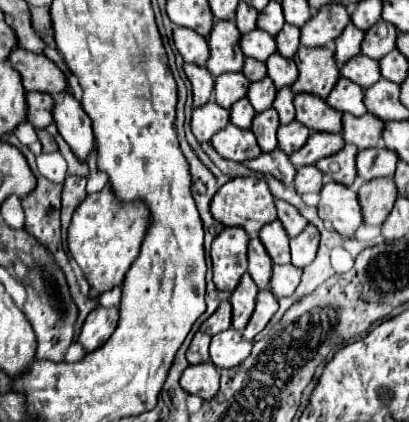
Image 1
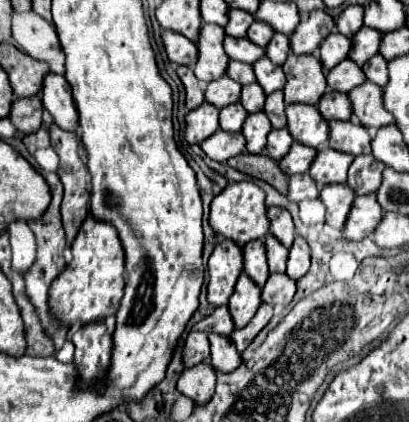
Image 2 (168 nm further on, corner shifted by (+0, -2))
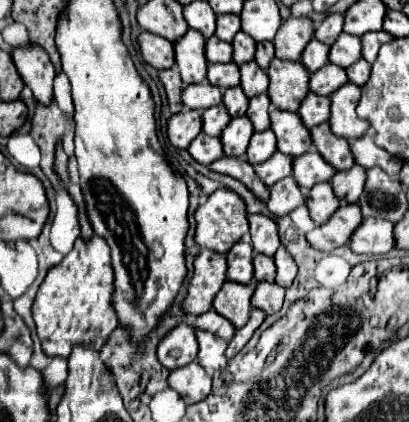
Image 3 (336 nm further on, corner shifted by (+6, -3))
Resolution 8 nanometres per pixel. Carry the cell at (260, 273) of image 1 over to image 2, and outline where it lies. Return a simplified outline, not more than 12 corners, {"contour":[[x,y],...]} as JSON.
{"contour":[[260,239],[244,245],[244,271],[258,287],[270,275]]}

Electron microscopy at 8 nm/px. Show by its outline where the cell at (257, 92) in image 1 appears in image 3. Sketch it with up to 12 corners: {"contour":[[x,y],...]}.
{"contour":[[240,86],[224,92],[224,106],[232,118],[246,114],[248,98]]}

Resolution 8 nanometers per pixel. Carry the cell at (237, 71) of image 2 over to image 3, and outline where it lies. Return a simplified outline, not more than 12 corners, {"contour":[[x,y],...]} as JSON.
{"contour":[[208,64],[206,78],[222,90],[240,84],[238,66]]}

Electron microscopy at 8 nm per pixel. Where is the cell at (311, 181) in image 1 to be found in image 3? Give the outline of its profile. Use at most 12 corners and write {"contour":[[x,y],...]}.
{"contour":[[292,176],[272,186],[266,202],[278,218],[304,204]]}

